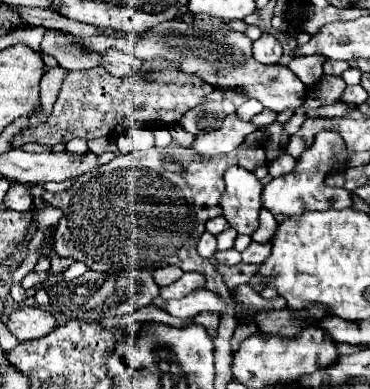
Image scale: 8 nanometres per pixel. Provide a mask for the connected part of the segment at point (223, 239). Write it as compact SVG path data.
M233 228L217 234L217 250L227 250L227 248L231 248L233 242L235 242L235 238L237 238L237 232L235 232Z

